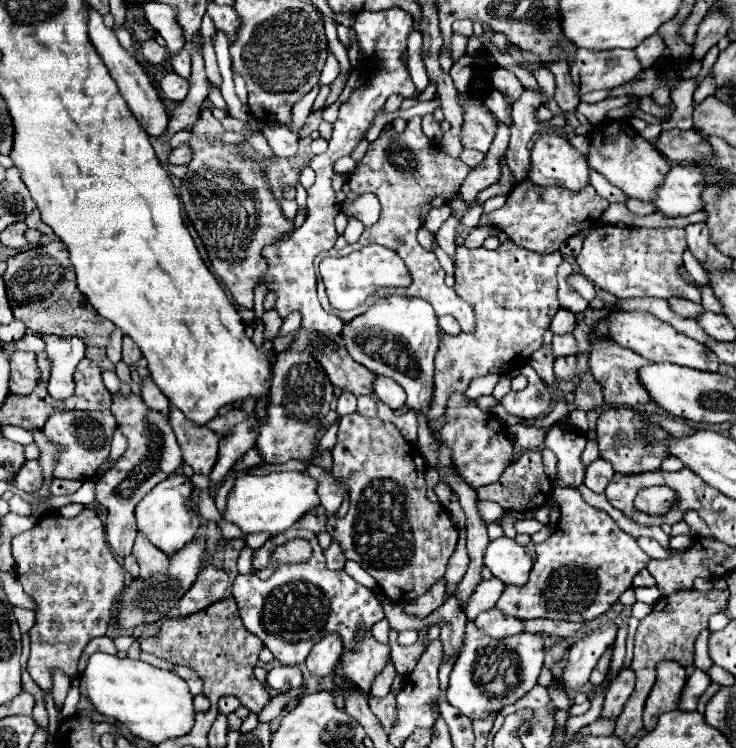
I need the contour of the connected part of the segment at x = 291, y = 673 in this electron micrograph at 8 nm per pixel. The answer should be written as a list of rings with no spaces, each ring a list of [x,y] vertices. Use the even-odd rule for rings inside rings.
[[[276,666],[276,668],[272,668],[268,672],[268,678],[266,680],[276,690],[280,690],[286,684],[290,684],[292,688],[298,688],[304,682],[300,666]]]

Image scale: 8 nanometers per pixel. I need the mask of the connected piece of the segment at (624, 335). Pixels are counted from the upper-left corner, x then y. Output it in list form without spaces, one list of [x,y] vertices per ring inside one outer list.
[[[616,310],[616,312],[608,314],[608,322],[610,322],[612,340],[616,344],[638,352],[640,356],[648,358],[650,362],[670,362],[670,364],[678,364],[678,366],[686,366],[686,368],[694,368],[694,370],[706,370],[706,372],[716,372],[720,366],[718,356],[708,346],[688,338],[686,334],[682,334],[676,328],[672,328],[670,324],[662,322],[654,314]]]

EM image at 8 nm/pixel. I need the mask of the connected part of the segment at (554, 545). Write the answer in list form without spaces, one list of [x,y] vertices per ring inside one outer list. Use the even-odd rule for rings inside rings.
[[[554,484],[554,498],[562,514],[554,534],[546,542],[536,544],[536,564],[528,584],[506,586],[498,608],[506,616],[516,616],[520,620],[550,618],[584,622],[598,618],[630,588],[632,578],[646,568],[650,556],[642,552],[636,538],[622,532],[604,510],[586,504],[576,488]]]

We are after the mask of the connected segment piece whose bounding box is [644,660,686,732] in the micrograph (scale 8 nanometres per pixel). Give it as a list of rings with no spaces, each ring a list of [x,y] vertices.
[[[660,662],[656,666],[656,674],[656,684],[644,706],[644,728],[648,732],[656,726],[660,714],[678,708],[676,704],[686,684],[686,670],[678,662]]]

